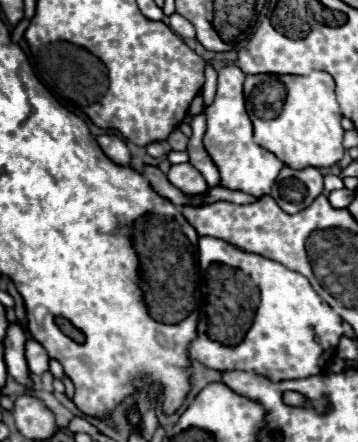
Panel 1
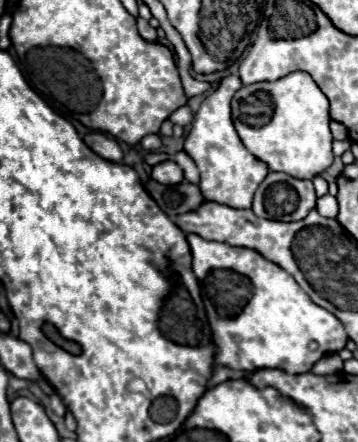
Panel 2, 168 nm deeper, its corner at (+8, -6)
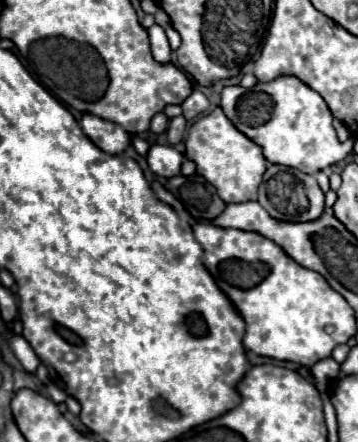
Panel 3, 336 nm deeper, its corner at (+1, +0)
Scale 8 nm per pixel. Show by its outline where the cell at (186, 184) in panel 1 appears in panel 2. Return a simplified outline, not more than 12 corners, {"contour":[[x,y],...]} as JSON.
{"contour":[[174,161],[156,165],[152,177],[162,185],[180,185],[184,173]]}

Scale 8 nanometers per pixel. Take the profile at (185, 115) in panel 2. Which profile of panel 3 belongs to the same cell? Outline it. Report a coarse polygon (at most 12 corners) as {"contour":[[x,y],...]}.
{"contour":[[199,89],[181,103],[183,117],[207,111],[209,101]]}

